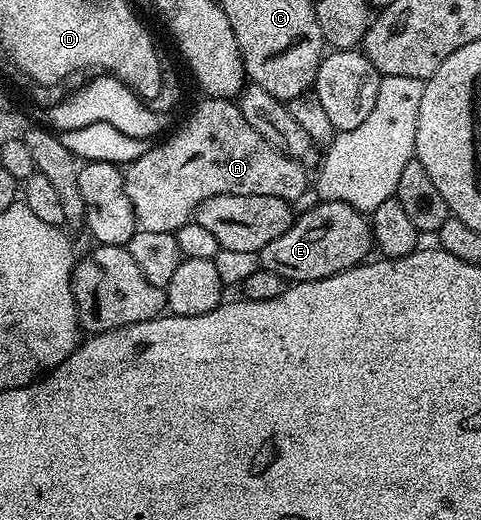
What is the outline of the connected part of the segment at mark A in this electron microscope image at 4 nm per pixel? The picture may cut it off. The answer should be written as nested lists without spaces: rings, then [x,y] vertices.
[[[209,97],[208,99],[201,100],[205,101],[198,103],[197,110],[195,110],[173,134],[170,132],[168,136],[161,139],[166,139],[166,141],[158,140],[156,143],[150,144],[146,153],[138,157],[137,161],[132,161],[124,166],[125,190],[127,191],[127,199],[131,199],[131,207],[135,211],[138,229],[176,233],[179,227],[183,227],[188,221],[194,220],[198,207],[200,207],[204,201],[211,199],[215,195],[275,195],[279,199],[293,203],[296,202],[296,197],[304,195],[305,188],[307,188],[308,185],[310,188],[310,170],[306,168],[306,166],[298,163],[295,159],[283,155],[275,147],[271,147],[271,143],[267,143],[267,139],[263,139],[263,135],[259,135],[259,131],[255,131],[255,127],[251,123],[247,123],[247,119],[243,119],[240,104],[234,103],[232,100],[223,97]]]

